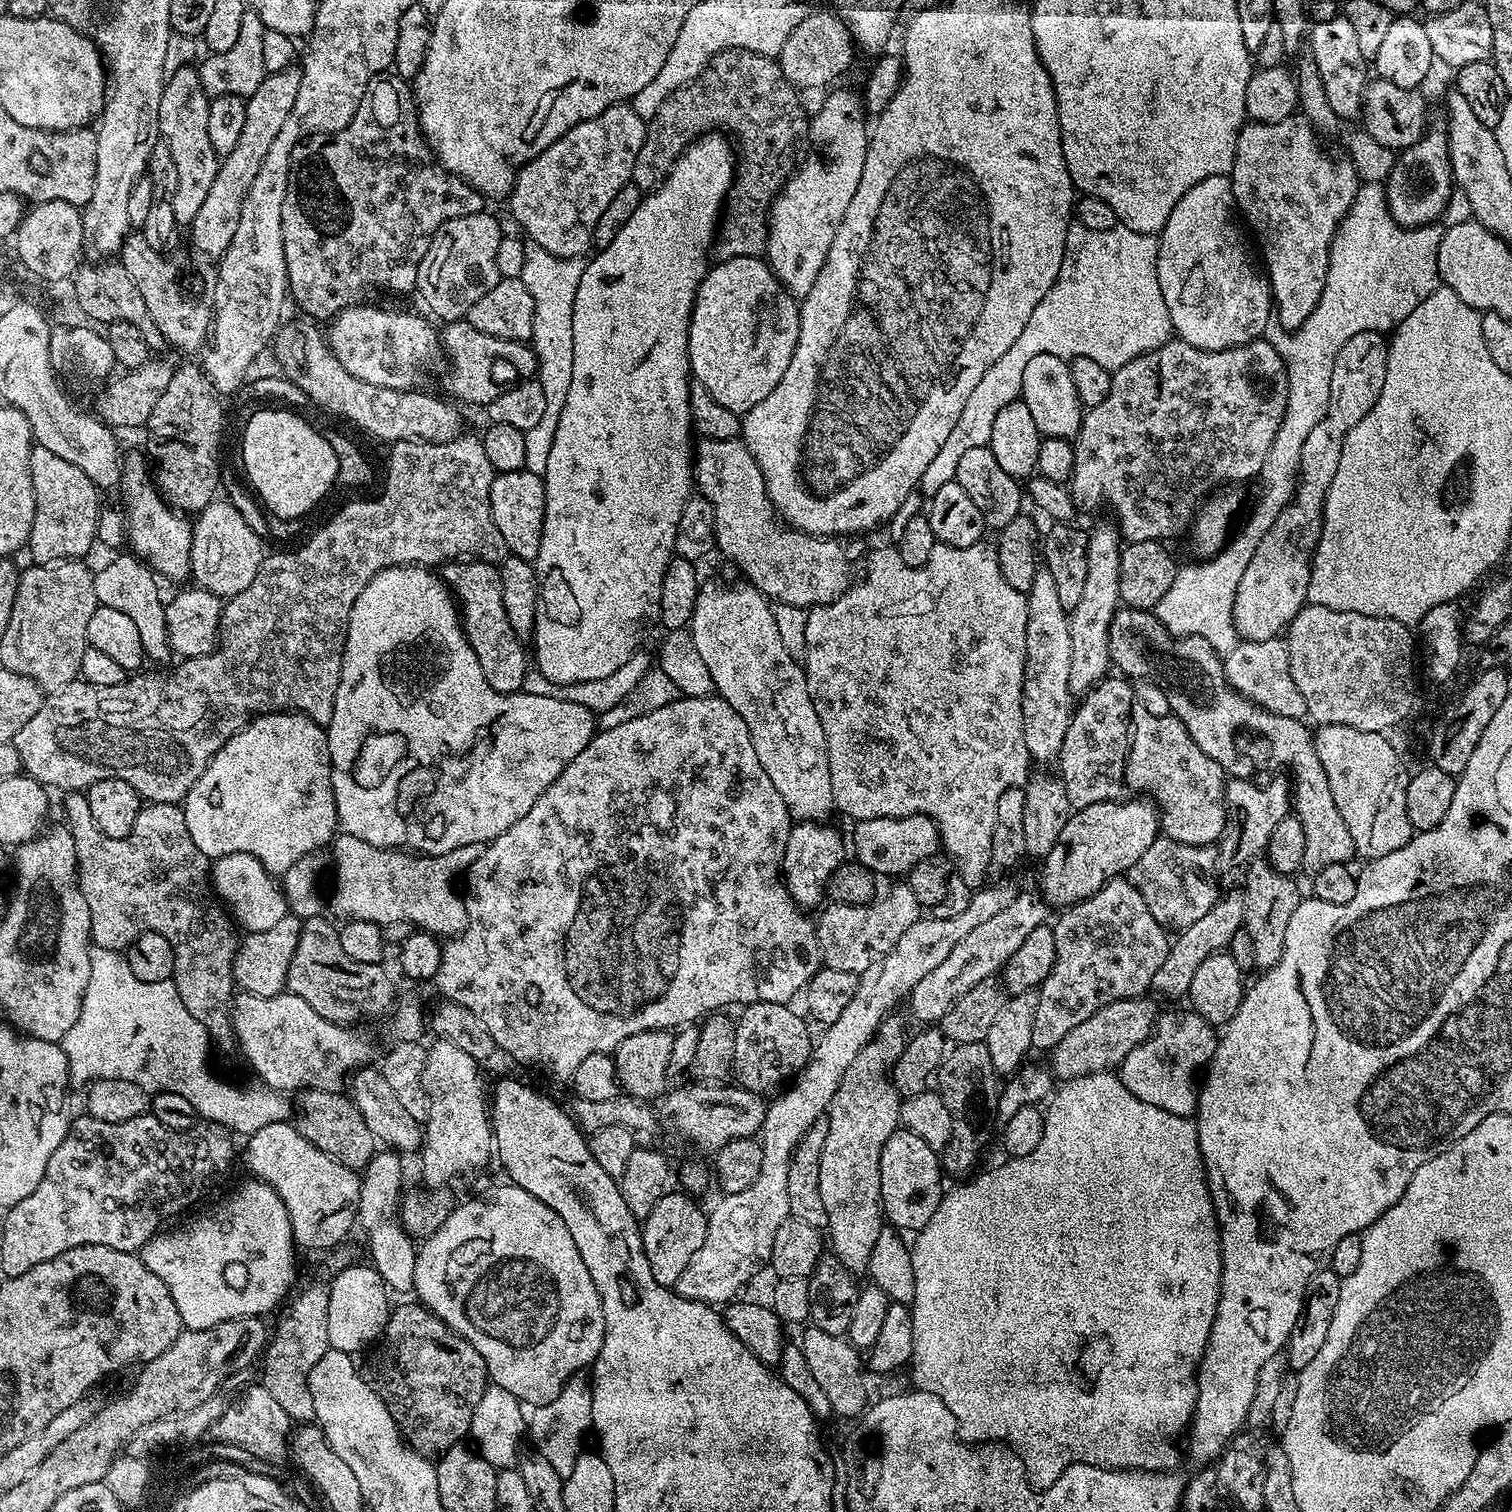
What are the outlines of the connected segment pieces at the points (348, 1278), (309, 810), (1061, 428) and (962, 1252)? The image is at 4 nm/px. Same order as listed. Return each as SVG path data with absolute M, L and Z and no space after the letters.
M371 1263L349 1264L339 1269L334 1275L334 1280L329 1283L330 1305L327 1319L329 1331L329 1347L333 1351L357 1354L364 1347L375 1345L384 1333L384 1327L388 1321L390 1303L388 1296L390 1289L384 1283Z
M266 712L262 716L249 720L248 725L241 732L235 732L226 742L226 746L222 746L222 750L218 750L218 754L214 754L214 758L206 766L202 778L198 778L198 782L194 782L194 786L184 797L182 807L186 818L186 830L190 830L190 838L194 838L194 846L198 850L202 850L204 856L217 858L235 852L245 852L256 858L269 873L283 874L287 868L294 866L294 862L298 862L298 858L327 849L338 832L327 731L321 725L313 722L309 716L304 716L300 712Z
M1034 354L1022 370L1020 399L1030 409L1034 417L1034 426L1038 426L1041 437L1072 440L1080 433L1080 424L1084 421L1085 409L1074 390L1074 378L1070 378L1069 361L1054 354Z
M1115 1071L1073 1076L1063 1081L1053 1091L1044 1112L1044 1129L1042 1142L1038 1142L1030 1154L1013 1156L1005 1159L1005 1164L984 1172L981 1176L973 1175L969 1184L961 1188L952 1188L940 1197L938 1210L934 1210L934 1218L926 1222L924 1228L915 1233L916 1241L911 1241L912 1265L914 1266L914 1302L911 1304L913 1318L913 1354L910 1361L912 1380L921 1392L934 1394L942 1402L946 1402L946 1410L956 1423L956 1430L961 1440L970 1445L985 1442L1007 1444L1020 1456L1024 1463L1024 1474L1029 1484L1037 1490L1049 1488L1071 1464L1089 1464L1095 1468L1115 1468L1117 1470L1143 1470L1146 1472L1163 1472L1176 1467L1176 1459L1180 1452L1176 1449L1176 1435L1187 1429L1192 1412L1196 1409L1196 1373L1200 1367L1200 1357L1210 1338L1210 1330L1214 1326L1214 1314L1220 1297L1220 1279L1222 1278L1222 1258L1220 1257L1220 1223L1216 1220L1216 1207L1212 1204L1212 1195L1208 1189L1208 1175L1204 1172L1204 1159L1200 1153L1200 1143L1196 1133L1195 1119L1170 1114L1170 1110L1158 1110L1158 1106L1150 1106L1150 1102L1142 1102L1142 1098L1134 1098L1130 1090L1121 1082Z

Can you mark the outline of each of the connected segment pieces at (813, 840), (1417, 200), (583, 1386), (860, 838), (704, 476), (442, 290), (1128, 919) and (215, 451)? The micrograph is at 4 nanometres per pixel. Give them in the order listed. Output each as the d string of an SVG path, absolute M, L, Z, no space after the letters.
M796 822L793 823L792 833L788 835L786 850L784 851L784 863L782 865L782 875L784 885L788 887L790 898L802 910L809 910L821 899L825 899L828 890L828 879L832 876L832 871L845 863L844 848L846 852L846 840L839 836L829 825L824 822Z
M1432 126L1418 138L1418 142L1414 142L1397 155L1394 168L1390 170L1384 184L1384 201L1388 204L1394 222L1398 222L1404 228L1421 228L1424 224L1432 224L1443 217L1444 207L1448 205L1448 199L1451 198L1453 191L1454 181L1448 153L1448 134L1443 127Z
M587 1375L572 1376L564 1389L550 1402L533 1407L527 1421L527 1431L534 1442L533 1447L544 1458L549 1459L550 1466L558 1476L567 1478L572 1473L577 1458L584 1451L584 1438L592 1432L592 1381Z
M903 816L902 818L870 818L859 821L850 836L850 848L856 851L855 863L869 868L877 877L903 877L918 862L931 860L941 847L940 832L928 816Z
M701 439L694 448L694 484L699 495L708 500L715 516L715 547L738 571L743 579L776 604L789 604L805 610L815 604L829 604L853 583L852 564L839 539L830 536L807 536L795 528L782 527L773 508L762 472L743 439Z
M485 210L478 214L466 214L462 218L450 218L450 222L442 222L430 242L430 250L426 250L426 258L418 266L418 278L416 279L415 291L420 292L424 304L440 319L440 322L462 320L467 317L470 306L494 290L494 286L502 279L498 270L498 242L502 235L500 224Z
M1117 878L1099 888L1090 898L1081 900L1079 904L1065 907L1060 921L1054 924L1054 946L1056 957L1050 974L1040 983L1038 1010L1034 1014L1033 1049L1051 1050L1079 1026L1086 1022L1090 1014L1102 1010L1110 1002L1119 1000L1135 1000L1143 997L1154 982L1154 974L1158 966L1166 959L1170 943L1169 933L1148 912L1146 902L1138 890L1127 878Z
M181 363L146 425L154 483L169 505L184 514L199 514L219 493L220 439L224 436L224 404L220 400L221 393L213 388L203 367Z

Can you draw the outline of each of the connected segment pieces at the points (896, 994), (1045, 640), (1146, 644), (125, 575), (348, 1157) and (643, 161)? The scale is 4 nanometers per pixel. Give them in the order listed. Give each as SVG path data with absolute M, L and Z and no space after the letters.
M996 884L973 891L970 906L954 918L934 918L929 915L921 918L898 938L894 950L881 958L879 964L870 966L870 970L859 973L858 991L854 999L842 1010L842 1015L823 1029L824 1032L815 1041L810 1058L802 1066L800 1077L775 1097L776 1101L767 1105L764 1114L764 1127L758 1133L762 1150L762 1170L758 1178L741 1192L721 1195L720 1201L707 1213L708 1225L706 1238L698 1254L690 1258L690 1266L678 1278L674 1290L682 1298L697 1300L703 1304L724 1306L737 1294L736 1291L772 1259L774 1234L778 1226L790 1219L790 1162L798 1142L814 1126L820 1116L827 1113L838 1086L850 1070L850 1062L872 1041L880 1028L880 1021L893 1011L896 1003L903 1001L914 986L930 970L935 970L944 961L954 946L971 934L977 926L982 926L989 918L994 918L1018 894L1018 888L1012 884Z
M1038 570L1034 574L1034 586L1026 594L1028 597L1028 621L1026 622L1026 666L1024 667L1024 685L1022 686L1022 718L1024 719L1024 737L1026 738L1026 750L1033 761L1044 764L1047 760L1055 761L1062 750L1062 742L1066 742L1066 730L1072 721L1074 711L1074 697L1070 690L1070 619L1069 613L1062 610L1062 602L1058 602L1057 588L1054 578L1046 570Z
M1127 606L1117 610L1110 622L1108 645L1112 664L1120 667L1125 677L1154 683L1165 692L1171 715L1186 726L1202 754L1208 755L1212 748L1232 748L1236 754L1253 752L1256 756L1268 756L1270 763L1285 764L1292 771L1290 780L1294 787L1290 800L1306 834L1303 871L1314 874L1331 864L1348 864L1353 859L1350 830L1346 830L1346 822L1342 822L1342 814L1334 806L1326 770L1318 762L1313 729L1308 729L1304 720L1266 712L1239 696L1228 685L1223 659L1210 642L1200 636L1174 638L1151 611Z
M135 555L120 556L109 562L105 568L96 568L94 572L94 594L99 606L110 606L110 610L118 610L127 614L138 626L138 638L142 638L144 655L149 661L173 659L172 647L168 645L166 630L165 597L160 597L160 584L155 572Z
M317 1088L303 1089L296 1098L296 1125L300 1133L318 1146L324 1153L330 1154L336 1161L357 1172L363 1171L378 1151L378 1141L356 1103L349 1095L334 1091L322 1091Z
M741 48L719 52L698 78L671 92L658 106L654 118L647 121L642 150L634 158L631 183L641 190L654 190L670 174L684 149L699 136L713 130L727 134L738 149L736 174L722 209L714 252L720 260L763 257L768 246L768 213L784 184L797 171L796 147L808 134L810 116L804 113L800 96L773 57Z

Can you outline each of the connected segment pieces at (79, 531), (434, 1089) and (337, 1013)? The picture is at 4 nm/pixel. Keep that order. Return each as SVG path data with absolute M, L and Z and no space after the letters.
M39 446L33 447L30 454L30 470L34 478L34 526L30 530L27 555L32 555L31 559L38 564L87 557L92 544L97 543L96 527L102 511L101 493L96 484L78 466Z
M436 1038L436 1039L433 1039L433 1041L434 1041L433 1044L429 1043L427 1045L428 1053L426 1054L426 1070L424 1071L424 1085L426 1086L426 1094L430 1098L430 1114L428 1115L427 1121L423 1125L423 1128L422 1128L422 1147L419 1149L418 1157L420 1156L420 1176L422 1179L424 1179L421 1181L423 1181L423 1183L425 1185L427 1185L427 1187L440 1190L440 1189L443 1189L445 1186L448 1186L448 1185L444 1185L444 1184L450 1183L451 1180L456 1180L459 1178L459 1176L466 1175L467 1172L476 1172L479 1170L479 1168L486 1167L488 1164L488 1159L490 1159L490 1158L493 1159L493 1156L494 1156L494 1137L492 1134L492 1122L490 1119L490 1104L489 1104L489 1101L486 1099L486 1092L485 1092L485 1096L484 1096L484 1080L482 1077L480 1077L481 1065L474 1058L470 1058L470 1054L466 1054L466 1050L458 1050L458 1046L454 1046L454 1044L452 1042L450 1042L449 1040L441 1040L439 1038Z
M324 916L300 925L298 950L290 962L287 991L307 1002L317 1014L335 1024L356 1026L360 1020L383 1017L395 1005L394 982L385 965L354 961L342 950L340 929Z

